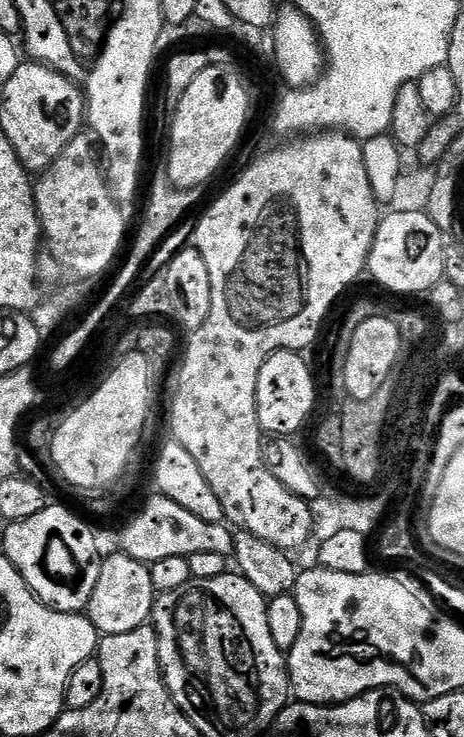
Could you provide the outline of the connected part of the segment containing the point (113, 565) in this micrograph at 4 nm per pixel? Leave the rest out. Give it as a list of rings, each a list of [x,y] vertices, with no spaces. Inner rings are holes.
[[[123,554],[115,555],[104,556],[104,565],[98,574],[98,586],[94,586],[94,594],[86,609],[86,615],[96,631],[104,636],[126,634],[126,630],[149,623],[158,595],[150,582],[149,565]]]

